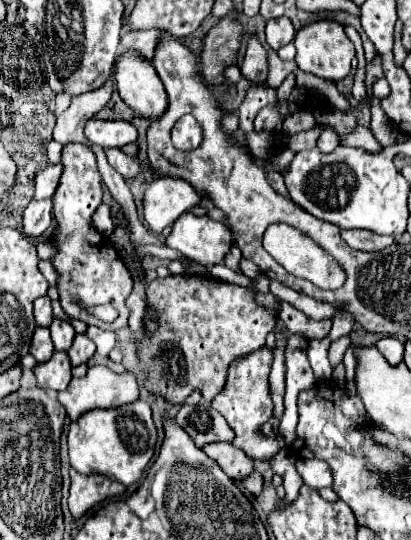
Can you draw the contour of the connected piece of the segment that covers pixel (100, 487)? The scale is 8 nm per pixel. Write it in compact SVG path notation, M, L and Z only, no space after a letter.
M70 469L72 485L70 485L70 513L74 519L80 519L88 509L92 509L96 503L108 499L108 497L120 497L124 495L126 487L118 481L106 479L104 475L82 475L74 469Z

